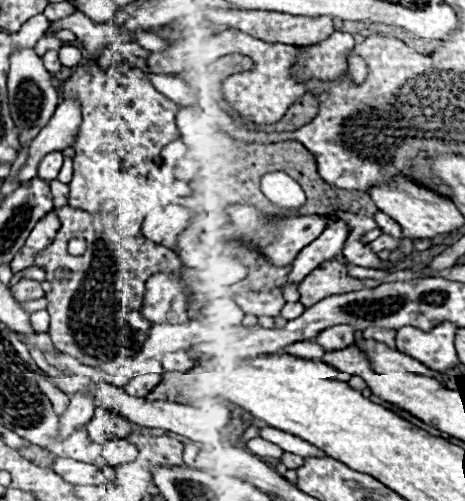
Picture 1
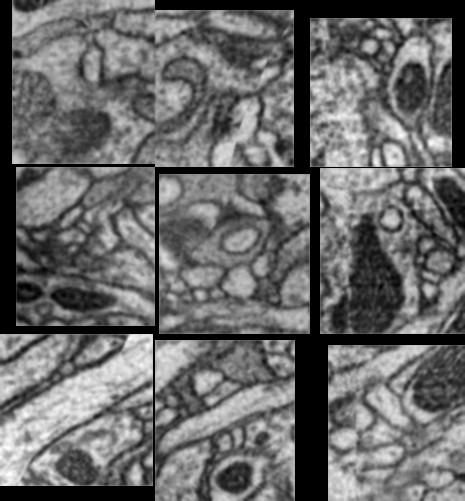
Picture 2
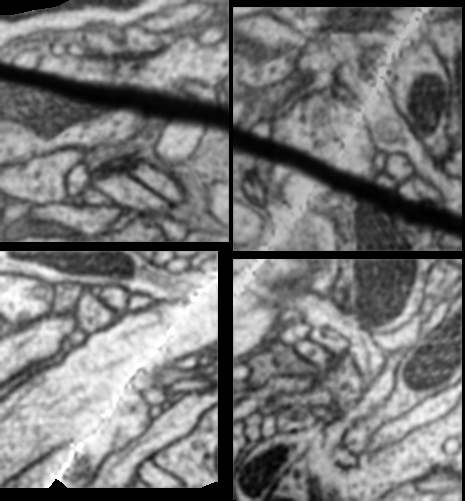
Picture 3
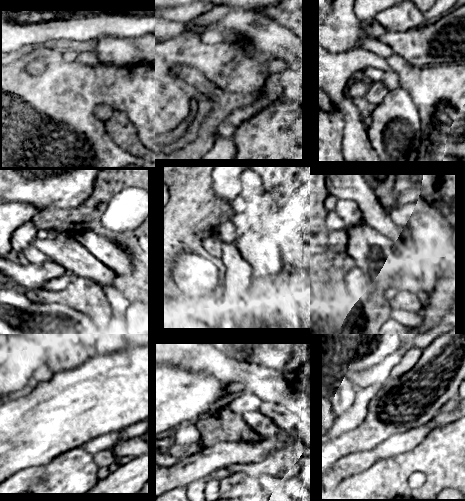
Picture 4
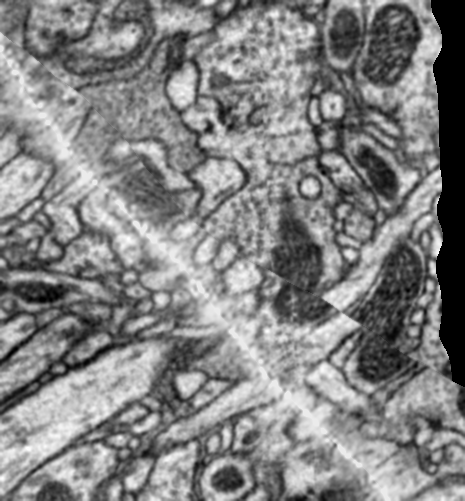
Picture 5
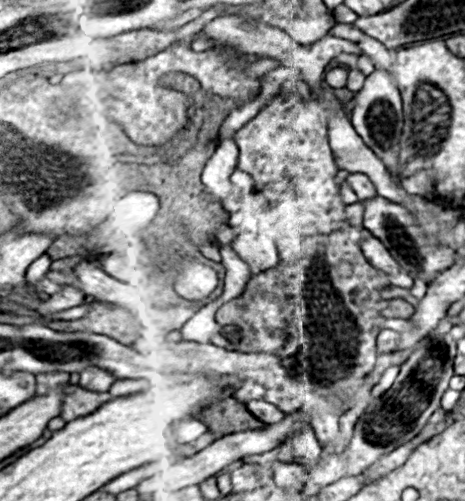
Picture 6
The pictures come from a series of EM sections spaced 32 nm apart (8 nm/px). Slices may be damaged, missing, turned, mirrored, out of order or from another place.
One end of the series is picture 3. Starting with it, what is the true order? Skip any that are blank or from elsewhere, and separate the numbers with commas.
3, 4, 6, 1, 2, 5

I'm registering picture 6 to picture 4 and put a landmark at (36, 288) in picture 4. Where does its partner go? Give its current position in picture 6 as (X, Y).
(59, 318)

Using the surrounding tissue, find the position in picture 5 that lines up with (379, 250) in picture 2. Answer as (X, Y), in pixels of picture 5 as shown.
(300, 219)

